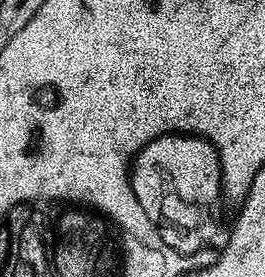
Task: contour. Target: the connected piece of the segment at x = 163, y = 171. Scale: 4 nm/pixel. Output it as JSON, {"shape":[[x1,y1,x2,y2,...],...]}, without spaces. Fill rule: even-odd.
{"shape":[[169,133,155,139,155,144,149,146,141,154,141,158,137,160,135,190,137,190,141,204,145,206,145,210,153,218,157,218,157,212,159,212,159,216,163,216,165,220,170,220,170,222,161,222,163,236,167,238,169,244,173,244,181,250,193,250,201,244,221,240,221,230,215,226,217,222,207,222,211,212,213,212,213,206,209,206,209,204,218,200,223,194,221,163,218,152,209,140,205,140,201,136,192,136,189,133]]}

